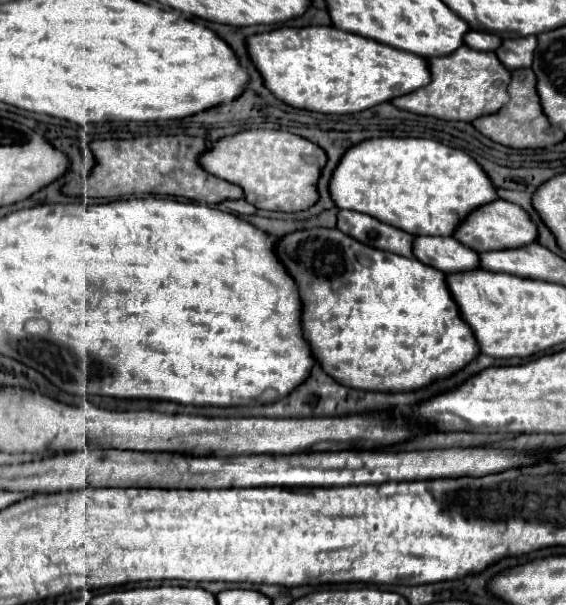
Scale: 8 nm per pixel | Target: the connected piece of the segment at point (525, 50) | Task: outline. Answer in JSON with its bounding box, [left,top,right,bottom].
[495,37,537,69]

